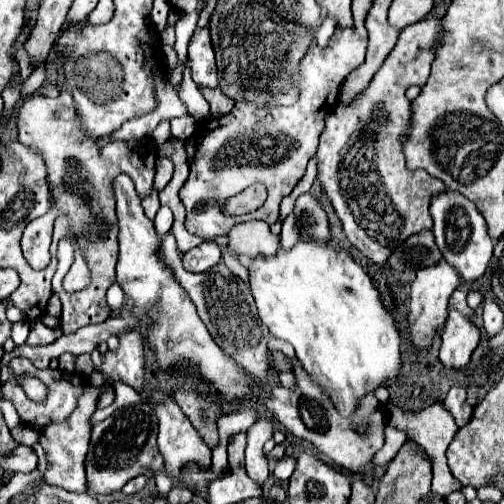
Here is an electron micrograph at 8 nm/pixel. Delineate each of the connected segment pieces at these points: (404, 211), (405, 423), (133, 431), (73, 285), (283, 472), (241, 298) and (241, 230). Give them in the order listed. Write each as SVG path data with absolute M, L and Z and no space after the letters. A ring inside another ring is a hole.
M430 17L422 19L414 25L408 25L400 37L396 47L386 57L384 65L376 75L372 77L368 89L360 93L360 97L354 97L350 105L338 105L332 113L326 117L326 127L320 135L318 145L318 179L322 187L326 189L328 199L332 201L348 241L364 253L370 261L380 265L382 269L388 269L386 259L390 257L392 249L400 245L404 239L408 239L412 233L418 233L422 229L432 229L432 217L430 217L430 201L434 195L446 191L446 185L438 179L430 177L424 169L410 171L406 167L406 159L402 153L404 133L408 133L411 120L411 101L406 99L406 89L410 85L424 85L430 75L430 65L434 61L436 45L442 41L440 33L440 19Z
M386 403L382 405L384 409L384 415L386 415L386 425L392 425L400 431L404 431L408 435L408 439L412 439L414 443L418 443L420 447L426 449L428 457L432 459L432 469L434 469L434 479L432 479L432 493L440 495L440 497L448 497L452 491L458 491L462 489L460 481L456 481L452 477L452 471L448 469L446 465L446 455L444 455L444 449L448 449L448 443L452 441L454 433L458 431L456 423L452 421L452 415L442 407L442 403L436 403L436 405L430 405L430 407L424 407L420 411L404 411L402 407L394 405L394 403Z
M128 405L116 409L110 417L92 425L92 439L84 461L86 487L90 487L96 495L108 495L120 491L128 479L142 475L146 469L162 471L164 465L156 445L156 435L158 419L150 405Z
M76 249L74 251L74 263L72 263L68 275L64 277L64 289L74 293L74 291L88 287L88 283L90 283L90 277L88 277L86 259L82 257L82 249ZM84 269L86 269L86 273L84 273Z
M282 459L282 461L278 461L278 465L274 469L274 475L280 481L288 481L288 477L292 475L292 471L294 471L294 461L292 459Z
M168 233L162 239L160 255L174 269L178 283L186 289L188 297L194 301L198 315L200 315L202 323L208 327L210 335L214 337L218 347L226 355L230 355L244 371L248 371L256 379L264 381L268 377L268 371L270 371L270 351L266 347L270 333L268 333L268 327L258 317L250 287L242 279L238 279L222 261L218 265L214 265L210 271L188 273L182 267L182 259L180 259L176 249L178 249L176 239L172 233Z
M246 221L234 225L226 237L226 247L248 259L272 257L280 249L280 235L274 235L266 221Z

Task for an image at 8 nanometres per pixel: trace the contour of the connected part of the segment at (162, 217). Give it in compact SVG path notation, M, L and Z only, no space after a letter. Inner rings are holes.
M160 207L160 211L154 217L154 225L156 225L156 231L158 231L160 237L164 237L171 230L173 221L174 216L172 211L168 207Z

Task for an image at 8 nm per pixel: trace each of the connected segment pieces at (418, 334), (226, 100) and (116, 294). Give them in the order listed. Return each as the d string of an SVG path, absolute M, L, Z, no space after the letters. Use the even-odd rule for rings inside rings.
M440 261L434 267L420 269L416 273L416 279L412 281L412 291L410 291L410 313L408 313L408 323L410 323L410 339L412 345L418 351L428 351L432 347L432 341L438 335L438 329L444 325L448 317L448 297L456 291L456 287L462 283L460 275L456 273L454 267L448 263Z
M200 87L204 99L210 103L210 115L212 117L220 117L224 113L228 113L234 107L234 101L230 97L226 97L220 89L208 89L208 87Z
M114 283L108 289L108 305L110 305L110 315L118 315L122 305L124 305L124 291L120 289L118 283Z

